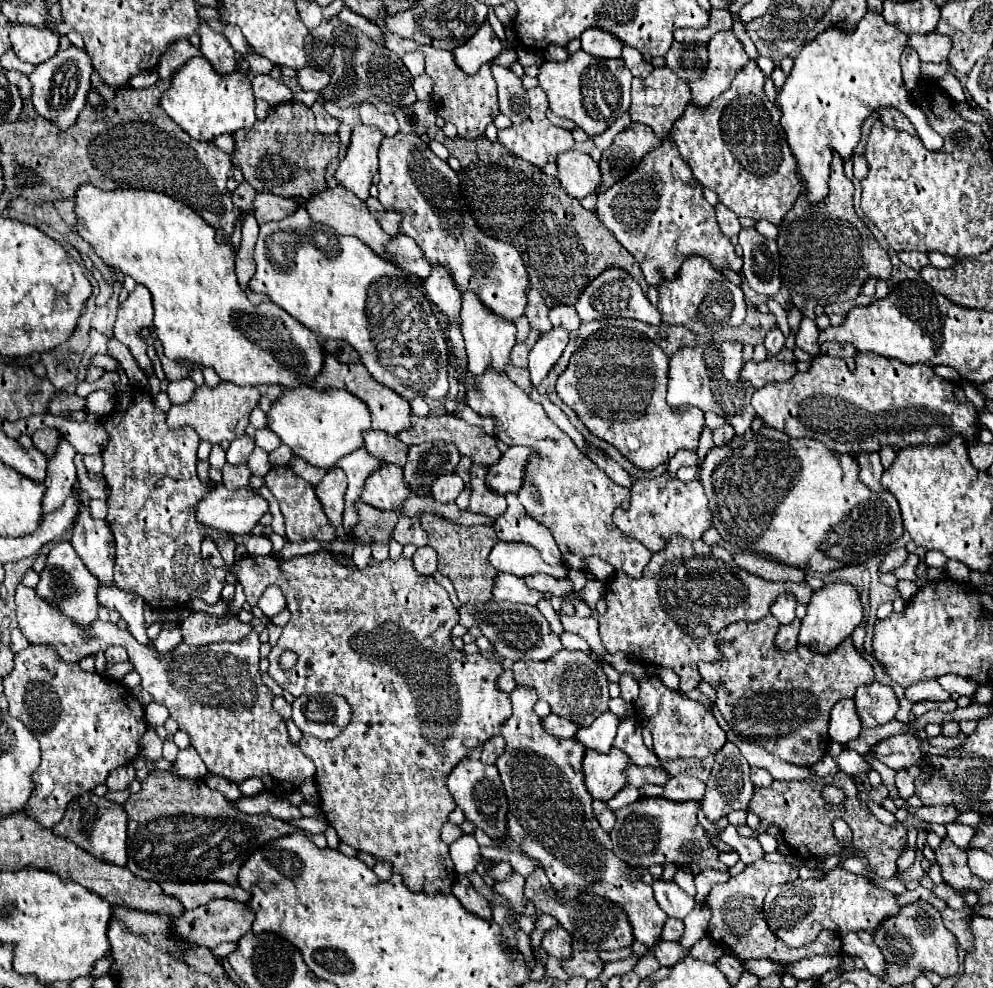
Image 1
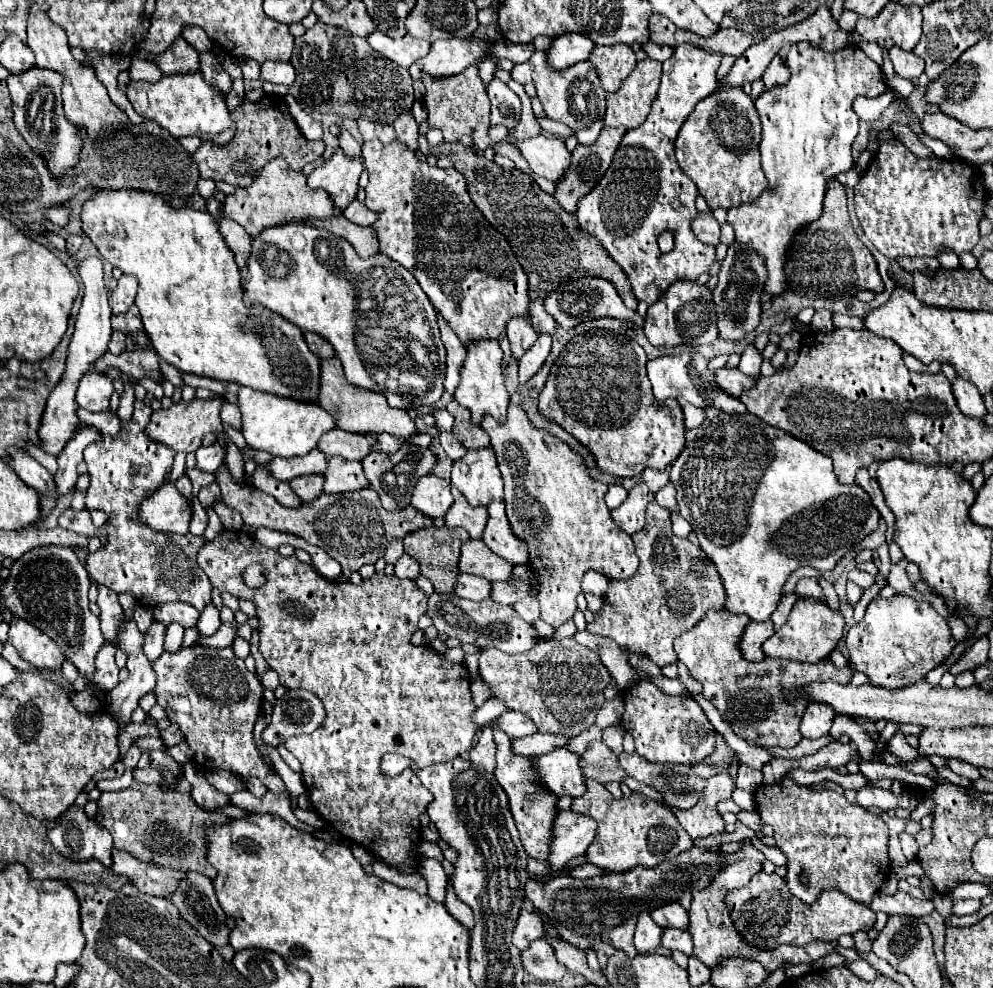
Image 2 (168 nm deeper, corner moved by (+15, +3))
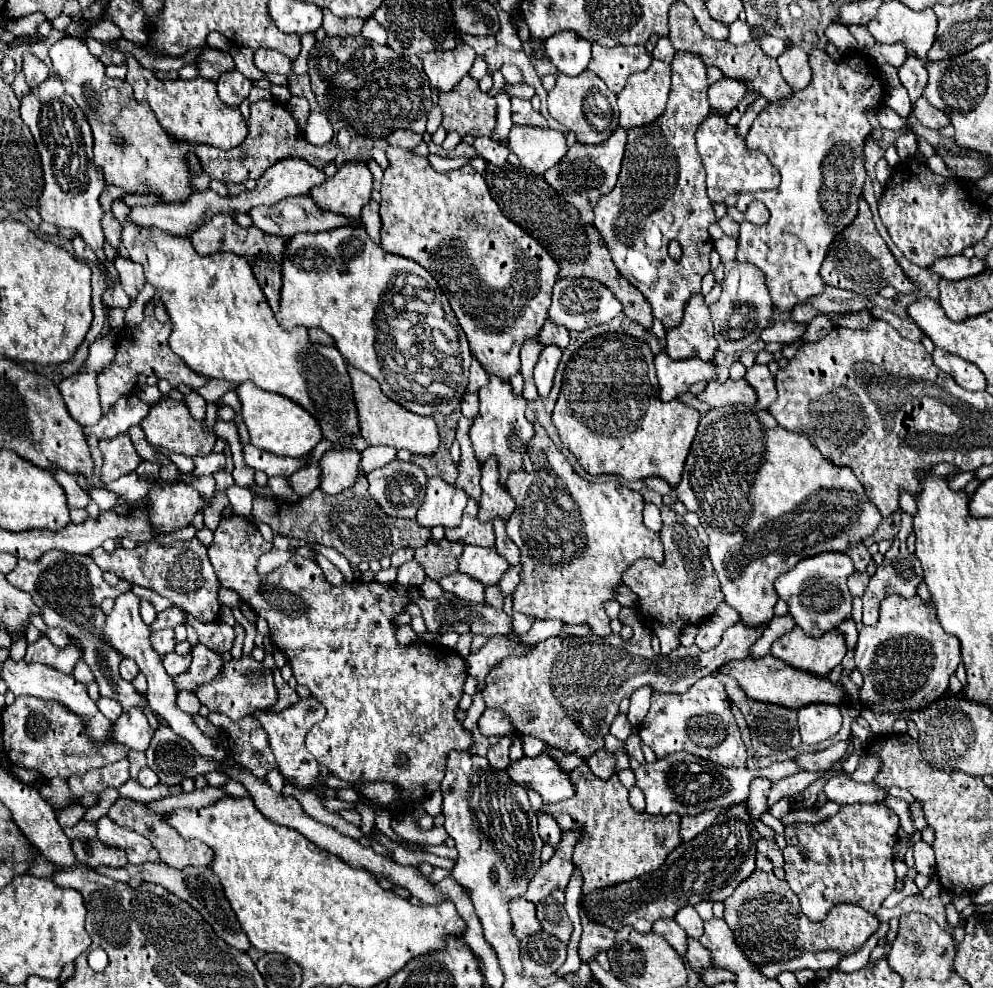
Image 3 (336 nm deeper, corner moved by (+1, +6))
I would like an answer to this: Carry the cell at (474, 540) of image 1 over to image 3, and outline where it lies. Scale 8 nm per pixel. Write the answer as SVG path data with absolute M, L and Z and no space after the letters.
M431 539L425 547L415 549L415 561L425 569L427 577L439 581L447 575L457 573L457 561L463 549L465 549L463 541L459 543L449 539L441 539L441 541Z

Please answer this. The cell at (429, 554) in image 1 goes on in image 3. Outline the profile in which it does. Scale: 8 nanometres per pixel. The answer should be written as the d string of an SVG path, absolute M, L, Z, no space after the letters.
M407 561L405 565L399 567L399 573L397 573L397 581L401 585L415 585L415 587L419 587L419 585L423 585L425 577L427 575L425 575L423 567L417 561Z

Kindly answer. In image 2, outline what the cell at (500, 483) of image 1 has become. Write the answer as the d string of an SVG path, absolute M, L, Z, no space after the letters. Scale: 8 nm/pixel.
M491 448L469 450L463 458L453 462L451 484L467 498L471 506L487 506L493 500L503 500L503 480L497 476L497 460Z

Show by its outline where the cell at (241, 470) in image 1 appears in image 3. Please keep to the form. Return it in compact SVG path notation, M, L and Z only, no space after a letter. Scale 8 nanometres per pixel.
M365 477L339 495L325 495L321 489L313 491L297 505L285 505L283 499L255 495L253 517L267 523L275 535L295 537L307 543L323 543L337 549L347 557L351 567L357 567L361 561L379 561L381 557L393 555L401 547L423 547L431 539L431 529L421 527L417 521L389 517L369 495L369 483Z

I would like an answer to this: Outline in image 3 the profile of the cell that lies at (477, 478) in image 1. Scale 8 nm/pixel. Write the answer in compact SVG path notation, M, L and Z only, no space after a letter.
M469 499L465 511L463 511L463 521L459 527L449 527L445 531L447 539L461 539L465 543L481 545L481 547L493 547L495 545L495 533L493 533L493 523L481 523L477 519L479 513L479 503L477 499Z

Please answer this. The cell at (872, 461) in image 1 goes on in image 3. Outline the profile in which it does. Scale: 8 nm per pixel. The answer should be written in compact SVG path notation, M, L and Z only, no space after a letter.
M901 513L901 529L899 529L899 533L897 533L895 539L893 539L891 551L885 553L883 565L877 567L875 575L873 575L871 581L869 581L869 587L867 587L865 593L863 593L863 623L865 623L865 625L875 625L875 623L877 623L881 599L885 599L887 595L893 595L893 593L899 593L899 595L903 595L903 597L911 597L911 595L915 595L917 585L923 581L923 567L921 567L919 559L917 559L913 553L909 553L907 547L905 547L905 541L907 541L909 533L913 531L911 523L913 523L913 517L907 515L907 513Z

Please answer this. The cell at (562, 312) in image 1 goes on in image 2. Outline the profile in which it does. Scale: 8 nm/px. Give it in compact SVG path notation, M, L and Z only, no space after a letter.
M533 300L531 310L529 310L529 320L531 326L537 334L553 334L557 330L557 322L553 316L549 316L543 308L543 300Z

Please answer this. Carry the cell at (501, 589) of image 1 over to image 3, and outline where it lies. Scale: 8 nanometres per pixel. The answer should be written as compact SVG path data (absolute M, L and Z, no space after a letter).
M465 573L449 575L447 579L441 579L439 585L443 587L443 591L455 593L457 597L467 599L471 603L483 603L485 601L485 585L479 583L479 581L475 581L475 579L471 579Z

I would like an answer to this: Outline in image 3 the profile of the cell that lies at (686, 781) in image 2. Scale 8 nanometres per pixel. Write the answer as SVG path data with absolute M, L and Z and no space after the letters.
M671 753L663 759L657 759L653 763L641 763L635 769L637 785L645 793L647 813L651 815L699 815L703 811L715 809L715 807L727 807L733 803L743 803L749 795L749 783L755 775L763 775L761 769L729 769L715 765L711 761L699 759L689 753Z

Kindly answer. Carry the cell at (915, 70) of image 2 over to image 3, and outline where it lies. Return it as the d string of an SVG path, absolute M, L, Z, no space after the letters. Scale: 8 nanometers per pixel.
M907 53L903 65L899 67L899 79L901 79L903 87L909 91L909 97L911 97L913 103L921 97L923 87L927 85L927 69L925 69L925 65L927 65L927 59Z

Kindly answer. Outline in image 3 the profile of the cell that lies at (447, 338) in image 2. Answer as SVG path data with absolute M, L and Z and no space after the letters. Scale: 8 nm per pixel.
M473 357L473 359L471 359L471 369L469 369L469 385L467 385L467 391L477 393L485 383L487 383L487 371L485 371L483 365Z

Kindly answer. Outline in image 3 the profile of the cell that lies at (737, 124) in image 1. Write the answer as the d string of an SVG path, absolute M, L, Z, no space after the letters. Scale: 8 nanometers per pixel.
M711 111L697 127L697 151L707 171L707 195L711 203L723 203L729 195L757 193L763 189L775 189L779 185L779 171L769 163L767 155L757 149L749 149L745 137L737 133L737 127L727 123L727 115Z

